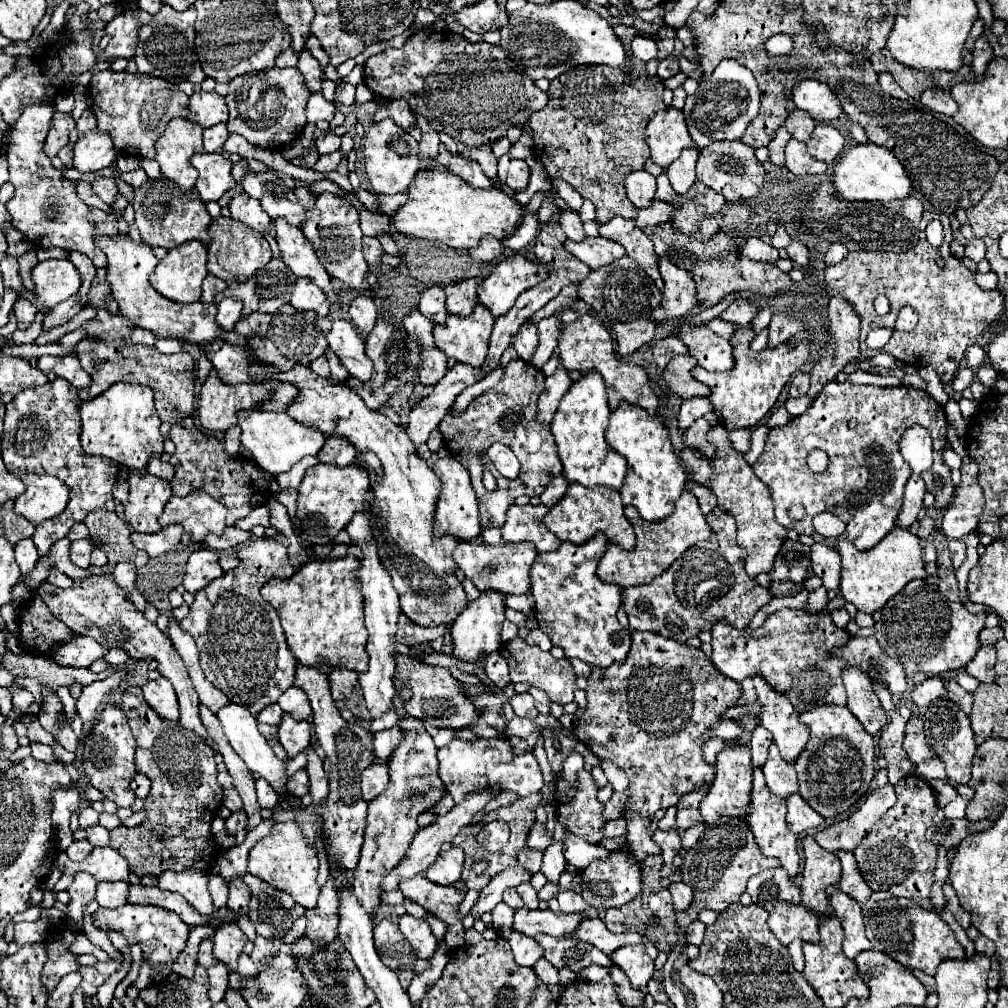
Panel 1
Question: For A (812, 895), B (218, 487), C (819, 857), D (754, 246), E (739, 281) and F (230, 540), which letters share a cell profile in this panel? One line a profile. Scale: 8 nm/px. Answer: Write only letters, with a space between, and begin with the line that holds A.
A C
B
D
E
F

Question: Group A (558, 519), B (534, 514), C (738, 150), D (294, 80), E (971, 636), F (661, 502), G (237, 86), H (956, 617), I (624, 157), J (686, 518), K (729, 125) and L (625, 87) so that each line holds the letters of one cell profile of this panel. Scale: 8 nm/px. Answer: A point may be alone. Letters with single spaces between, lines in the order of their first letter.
A
B
C
D G
E H
F
I L
J
K

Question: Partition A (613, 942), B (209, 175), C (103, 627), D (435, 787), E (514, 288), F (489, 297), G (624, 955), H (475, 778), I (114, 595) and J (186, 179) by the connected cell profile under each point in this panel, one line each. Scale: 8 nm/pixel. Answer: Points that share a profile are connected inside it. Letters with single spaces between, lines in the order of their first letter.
A
B
C I
D
E F
G
H
J

